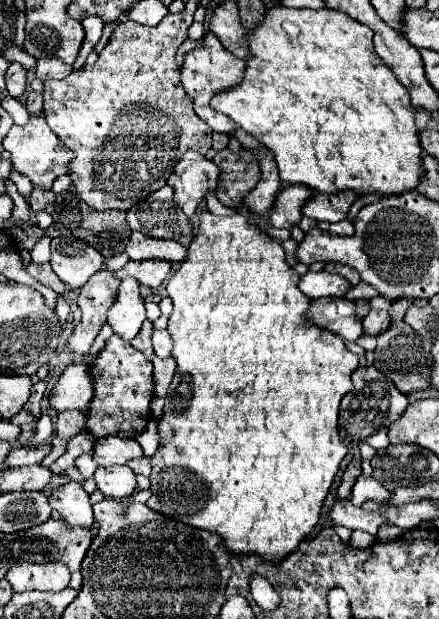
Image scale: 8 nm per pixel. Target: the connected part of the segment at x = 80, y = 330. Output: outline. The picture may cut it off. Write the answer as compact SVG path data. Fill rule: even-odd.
M103 268L93 274L93 278L89 278L89 282L81 288L77 304L83 316L67 340L67 346L71 350L69 364L79 364L79 358L89 352L95 336L107 320L107 310L115 302L119 282L121 280L117 280L113 272Z

